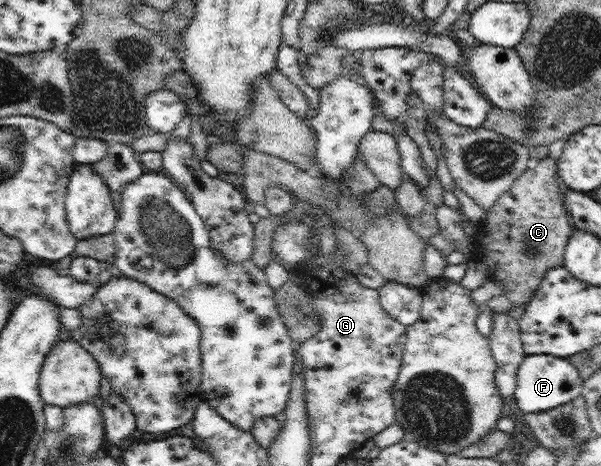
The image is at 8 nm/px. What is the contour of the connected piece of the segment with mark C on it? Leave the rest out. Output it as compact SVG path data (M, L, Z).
M545 157L531 163L526 171L513 181L511 188L486 211L486 218L473 236L475 243L471 256L485 264L490 281L500 282L505 287L505 296L512 302L513 307L527 304L545 274L551 268L564 267L564 250L575 229L571 216L564 207L563 185L558 178L557 161Z

